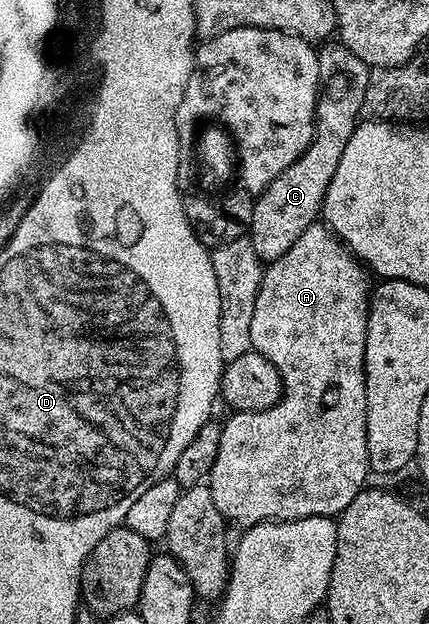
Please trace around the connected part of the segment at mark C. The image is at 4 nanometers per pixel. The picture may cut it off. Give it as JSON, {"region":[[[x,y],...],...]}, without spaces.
{"region":[[[332,44],[321,45],[318,50],[320,91],[316,97],[316,127],[312,142],[306,148],[306,152],[302,152],[302,156],[298,156],[298,160],[294,160],[294,164],[290,164],[290,168],[286,168],[286,172],[282,172],[282,176],[278,176],[278,180],[267,186],[254,201],[250,237],[254,244],[254,252],[258,252],[260,261],[265,264],[278,260],[278,256],[290,252],[290,244],[294,244],[294,240],[298,240],[298,236],[302,236],[302,232],[306,232],[306,228],[310,228],[313,222],[321,217],[326,188],[330,188],[330,180],[334,180],[338,160],[342,160],[342,152],[346,152],[346,144],[350,144],[350,136],[362,118],[370,68],[365,62],[358,60],[358,56],[350,52],[350,48],[342,44],[328,45]]]}

